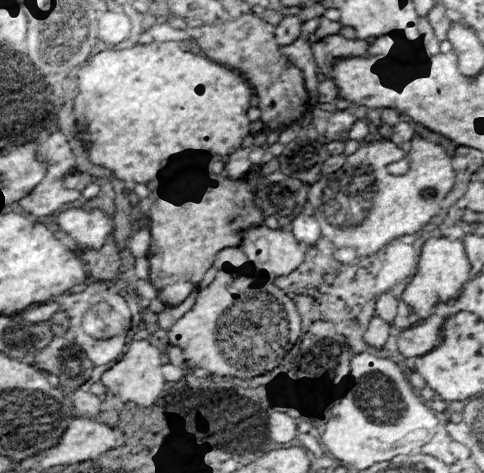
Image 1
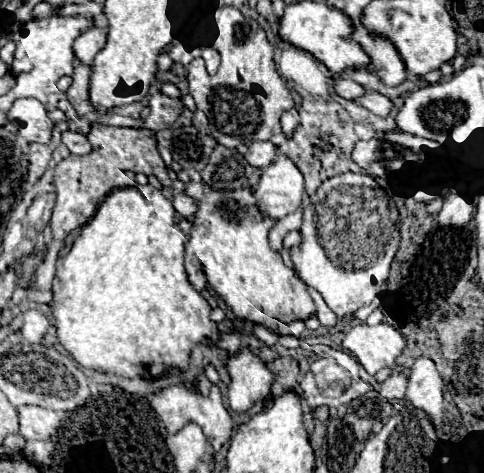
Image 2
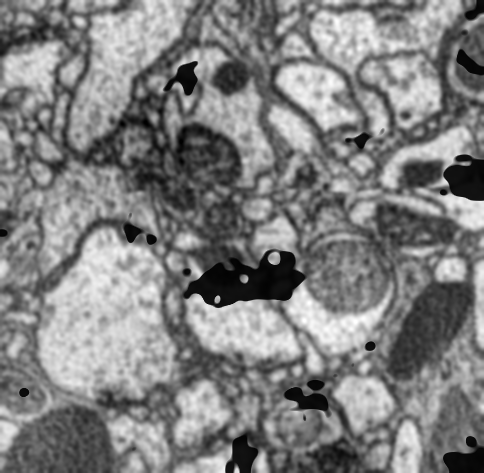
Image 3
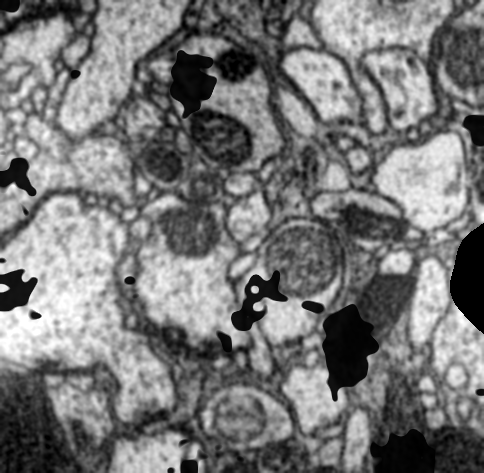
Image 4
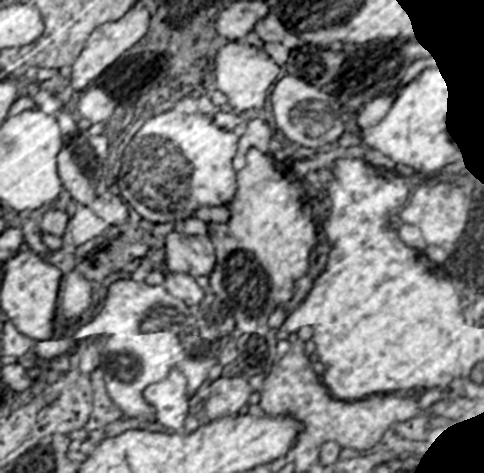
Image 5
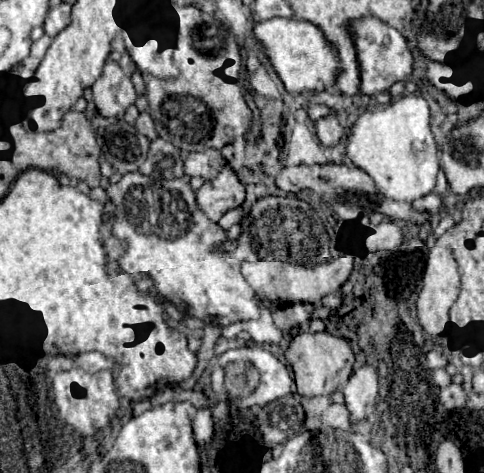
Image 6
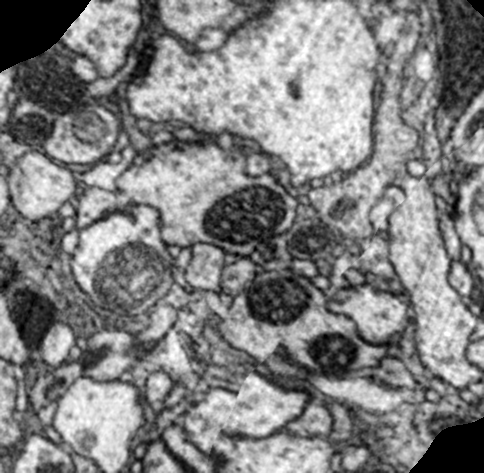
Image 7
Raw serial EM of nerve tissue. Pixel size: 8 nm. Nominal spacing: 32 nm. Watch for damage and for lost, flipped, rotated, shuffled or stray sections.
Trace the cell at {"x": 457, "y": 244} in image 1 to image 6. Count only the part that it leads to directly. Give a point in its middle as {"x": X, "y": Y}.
{"x": 302, "y": 58}

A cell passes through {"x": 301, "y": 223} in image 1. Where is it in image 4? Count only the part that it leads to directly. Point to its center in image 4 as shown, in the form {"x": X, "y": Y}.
{"x": 239, "y": 185}

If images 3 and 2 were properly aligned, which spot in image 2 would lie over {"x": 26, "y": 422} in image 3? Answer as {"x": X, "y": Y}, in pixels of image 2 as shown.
{"x": 65, "y": 410}

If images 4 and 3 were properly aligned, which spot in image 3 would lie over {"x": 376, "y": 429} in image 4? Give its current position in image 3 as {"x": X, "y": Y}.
{"x": 430, "y": 435}

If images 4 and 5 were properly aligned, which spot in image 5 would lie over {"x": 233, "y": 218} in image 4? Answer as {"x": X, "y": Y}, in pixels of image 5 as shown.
{"x": 209, "y": 266}

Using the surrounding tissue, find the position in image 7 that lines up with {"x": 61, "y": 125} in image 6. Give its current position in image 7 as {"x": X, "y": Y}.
{"x": 370, "y": 217}

